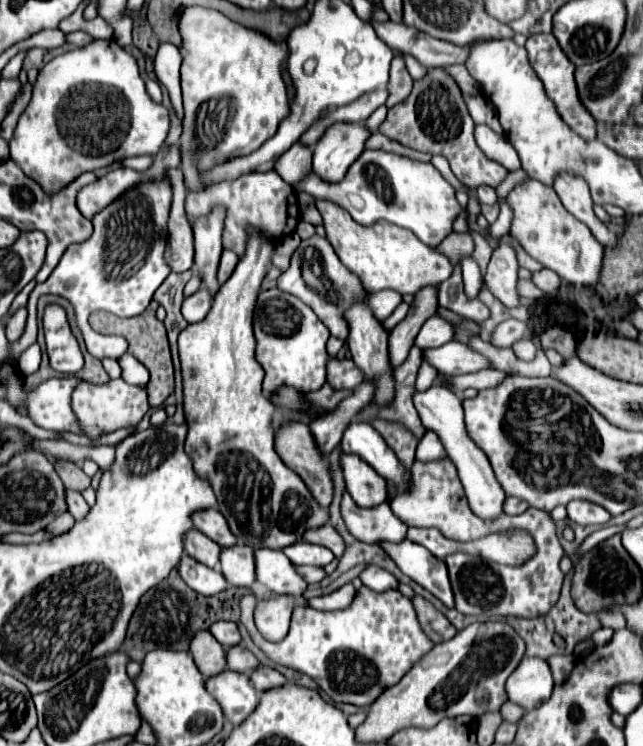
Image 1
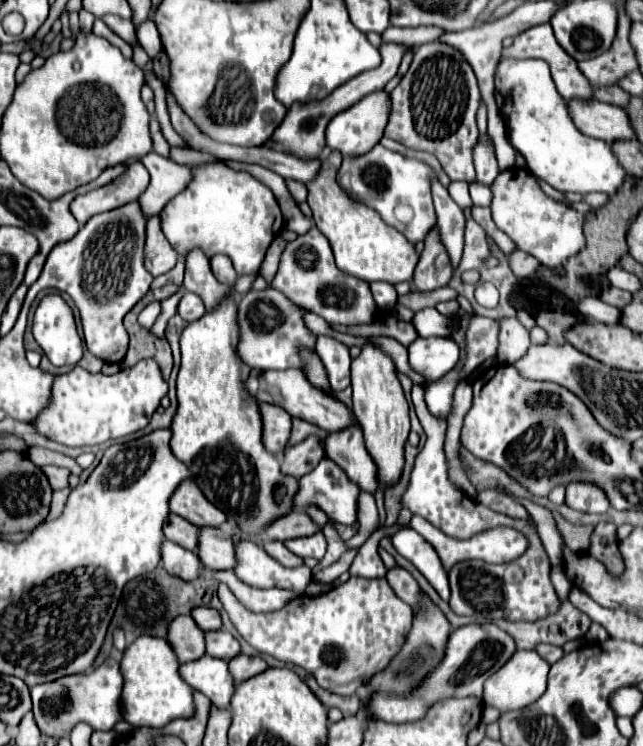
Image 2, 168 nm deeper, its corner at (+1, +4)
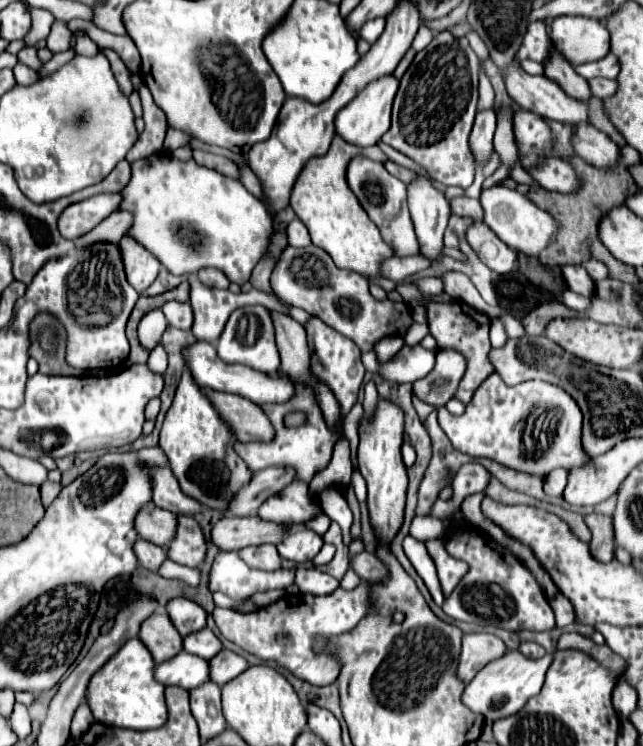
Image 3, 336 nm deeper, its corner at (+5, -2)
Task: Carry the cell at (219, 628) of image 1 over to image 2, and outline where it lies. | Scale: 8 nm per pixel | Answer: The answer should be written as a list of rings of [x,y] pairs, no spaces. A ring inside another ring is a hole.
[[[193,607],[191,609],[191,617],[197,623],[197,627],[201,627],[203,631],[211,631],[211,629],[221,629],[221,617],[215,609],[209,607]]]

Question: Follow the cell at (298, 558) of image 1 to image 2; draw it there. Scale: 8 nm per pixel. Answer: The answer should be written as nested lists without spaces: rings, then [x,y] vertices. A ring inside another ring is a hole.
[[[317,531],[315,535],[309,535],[309,537],[299,537],[299,539],[289,539],[285,541],[285,547],[289,551],[293,551],[295,555],[299,557],[315,557],[315,559],[321,559],[325,555],[325,537],[321,531]]]

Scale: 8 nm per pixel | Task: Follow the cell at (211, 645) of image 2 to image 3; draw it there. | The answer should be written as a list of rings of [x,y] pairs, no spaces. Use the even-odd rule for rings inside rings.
[[[205,627],[197,633],[191,633],[183,639],[183,651],[199,655],[207,661],[211,661],[221,649],[223,649],[223,643],[217,639],[217,635],[209,627]]]

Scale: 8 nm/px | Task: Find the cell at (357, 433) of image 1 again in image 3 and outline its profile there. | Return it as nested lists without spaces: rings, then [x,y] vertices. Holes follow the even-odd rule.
[[[197,341],[195,345],[187,347],[185,349],[185,361],[187,361],[187,367],[193,373],[193,379],[201,387],[207,387],[207,389],[213,389],[213,391],[223,391],[223,393],[237,393],[245,399],[251,399],[255,405],[285,403],[285,401],[291,401],[293,395],[295,395],[293,383],[289,379],[285,379],[283,375],[267,375],[267,373],[255,371],[255,369],[245,367],[245,365],[223,363],[217,357],[215,347],[211,343],[205,343],[205,341]]]

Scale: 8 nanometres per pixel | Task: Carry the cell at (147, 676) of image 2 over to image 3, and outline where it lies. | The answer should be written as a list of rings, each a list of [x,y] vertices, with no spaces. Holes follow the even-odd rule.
[[[129,639],[113,659],[107,661],[105,669],[99,669],[89,681],[87,703],[93,711],[95,721],[125,729],[157,729],[167,721],[165,685],[153,677],[155,661],[149,649],[139,639]]]

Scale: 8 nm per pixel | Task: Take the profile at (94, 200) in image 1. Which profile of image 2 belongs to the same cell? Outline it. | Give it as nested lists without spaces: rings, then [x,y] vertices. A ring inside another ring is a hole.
[[[133,161],[129,163],[125,175],[117,177],[113,183],[77,197],[71,203],[71,213],[77,219],[77,223],[83,227],[93,215],[135,201],[147,189],[147,185],[149,185],[149,171],[145,169],[143,163]]]

